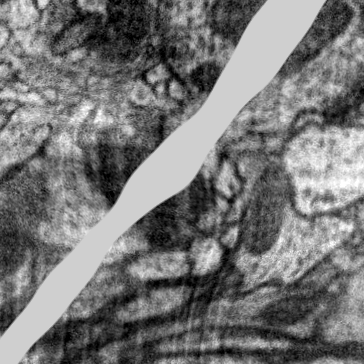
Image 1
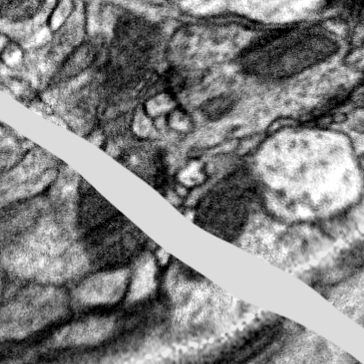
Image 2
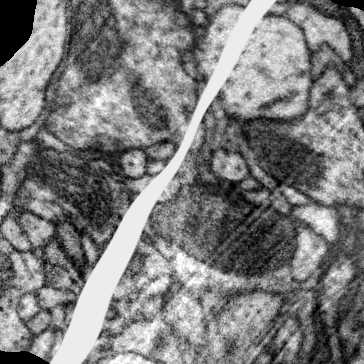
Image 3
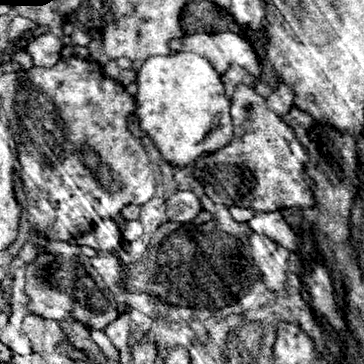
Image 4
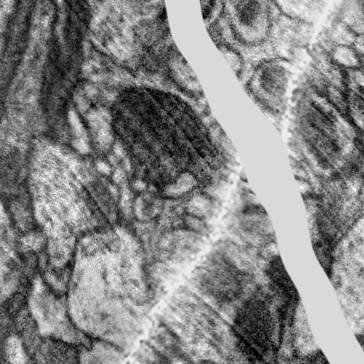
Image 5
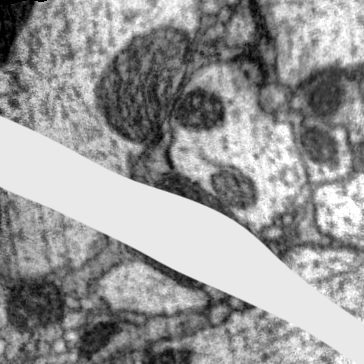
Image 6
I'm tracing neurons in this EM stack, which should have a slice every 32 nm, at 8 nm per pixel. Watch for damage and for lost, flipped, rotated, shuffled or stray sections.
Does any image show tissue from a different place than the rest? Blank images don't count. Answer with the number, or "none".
6

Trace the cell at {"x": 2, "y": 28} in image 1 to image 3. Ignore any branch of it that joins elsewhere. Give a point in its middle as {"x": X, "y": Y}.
{"x": 49, "y": 296}

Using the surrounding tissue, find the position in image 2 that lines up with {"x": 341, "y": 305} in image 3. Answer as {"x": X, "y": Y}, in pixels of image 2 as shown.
{"x": 63, "y": 353}

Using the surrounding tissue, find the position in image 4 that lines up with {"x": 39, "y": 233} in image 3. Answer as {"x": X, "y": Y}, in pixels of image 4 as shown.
{"x": 40, "y": 333}

